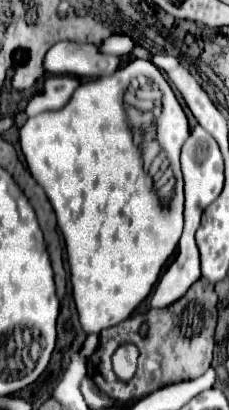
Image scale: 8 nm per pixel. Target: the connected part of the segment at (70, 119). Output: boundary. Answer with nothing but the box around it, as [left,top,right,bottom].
[19,78,189,336]

